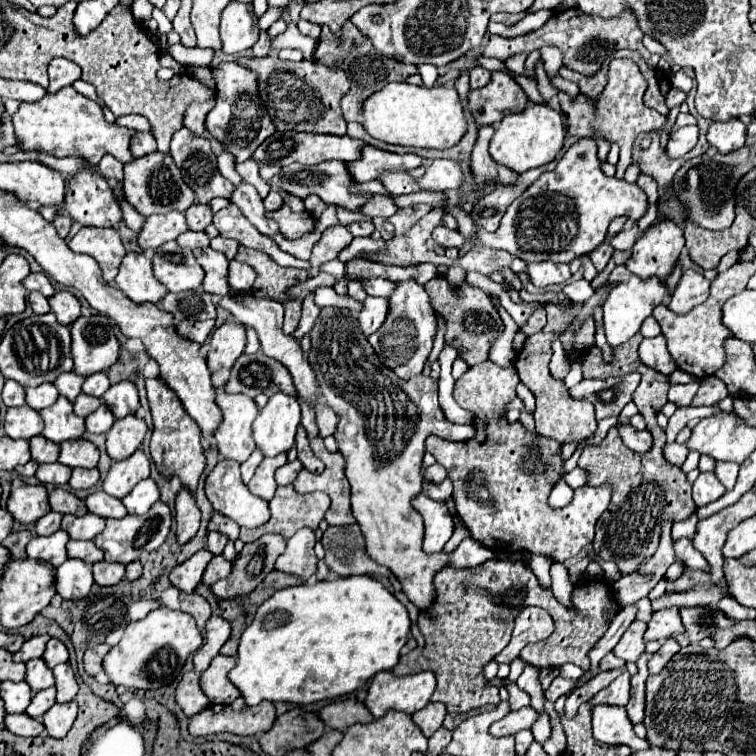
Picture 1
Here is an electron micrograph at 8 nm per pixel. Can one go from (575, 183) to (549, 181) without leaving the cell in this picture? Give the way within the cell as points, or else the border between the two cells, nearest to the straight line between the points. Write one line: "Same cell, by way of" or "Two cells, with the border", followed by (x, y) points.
Same cell, by way of (562, 186)

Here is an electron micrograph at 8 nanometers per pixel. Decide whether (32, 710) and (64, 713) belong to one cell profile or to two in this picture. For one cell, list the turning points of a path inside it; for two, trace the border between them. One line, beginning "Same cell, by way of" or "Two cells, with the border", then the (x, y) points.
Two cells, with the border (41, 719), (43, 718), (43, 715), (46, 714), (46, 712), (52, 706), (54, 706), (54, 704), (57, 703)

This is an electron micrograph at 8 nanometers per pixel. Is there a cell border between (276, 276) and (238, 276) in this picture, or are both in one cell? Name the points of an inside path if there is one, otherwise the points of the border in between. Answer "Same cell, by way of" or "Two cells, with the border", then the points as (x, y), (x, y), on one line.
Two cells, with the border (235, 259), (250, 265), (251, 269), (254, 269), (257, 274), (251, 293)

